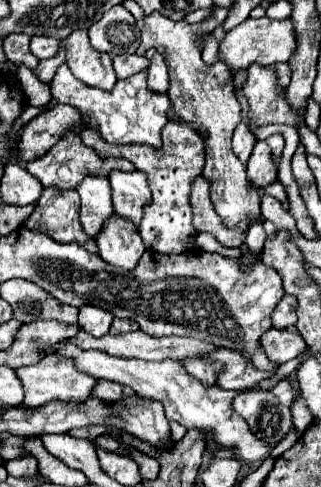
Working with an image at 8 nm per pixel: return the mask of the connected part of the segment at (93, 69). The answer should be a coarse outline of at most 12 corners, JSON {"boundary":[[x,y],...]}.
{"boundary":[[86,30],[62,44],[66,64],[88,86],[112,90],[112,56],[96,52]]}

